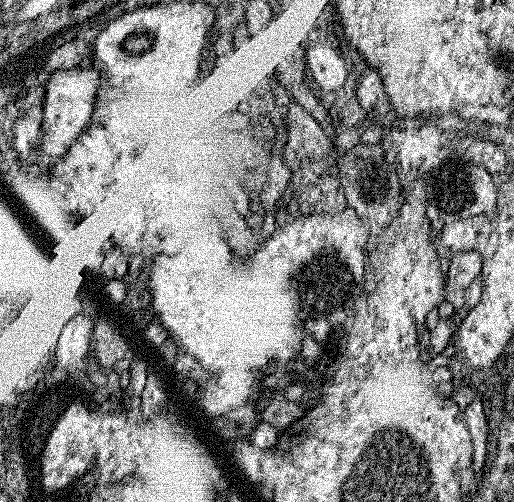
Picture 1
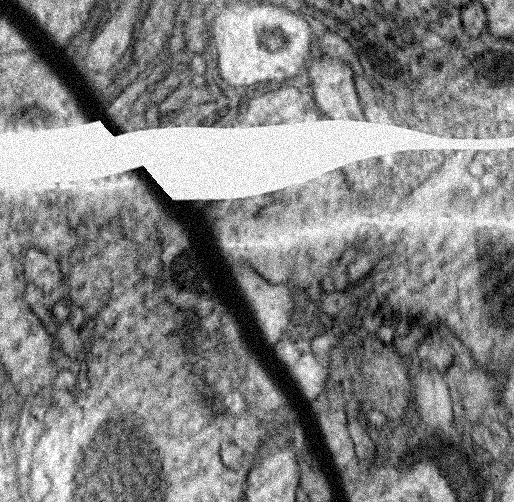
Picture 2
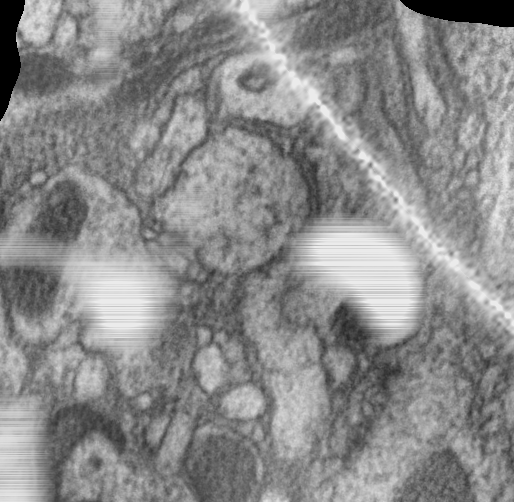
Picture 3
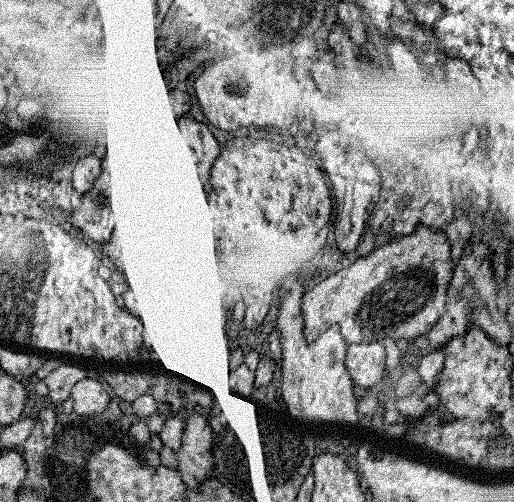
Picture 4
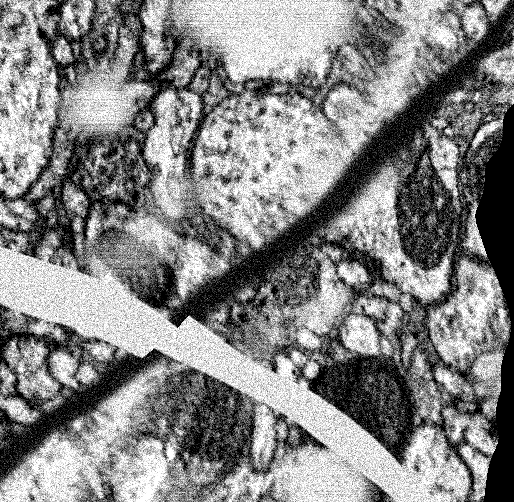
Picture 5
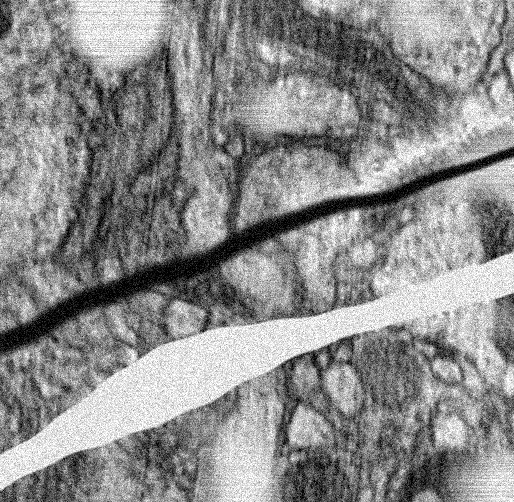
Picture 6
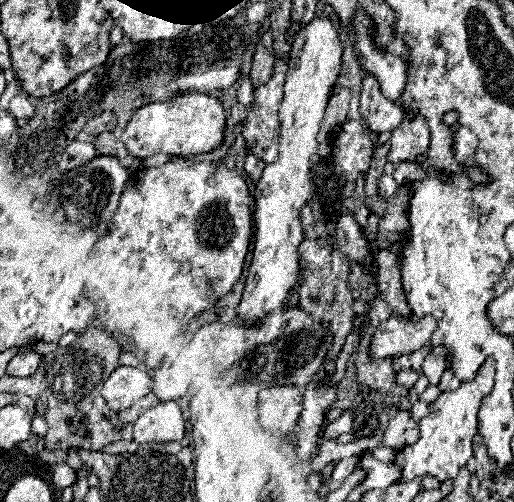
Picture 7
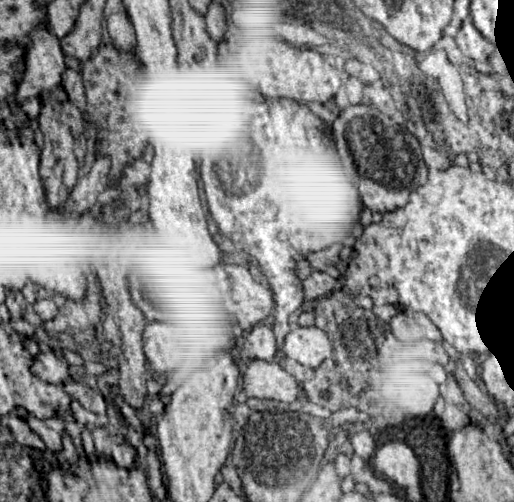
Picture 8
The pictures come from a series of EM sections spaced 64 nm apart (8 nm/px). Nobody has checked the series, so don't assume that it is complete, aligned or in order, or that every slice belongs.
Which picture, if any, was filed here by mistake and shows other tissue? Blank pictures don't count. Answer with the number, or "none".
none

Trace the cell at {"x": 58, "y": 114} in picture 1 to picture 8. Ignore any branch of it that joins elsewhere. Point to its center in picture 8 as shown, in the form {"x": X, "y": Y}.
{"x": 385, "y": 162}

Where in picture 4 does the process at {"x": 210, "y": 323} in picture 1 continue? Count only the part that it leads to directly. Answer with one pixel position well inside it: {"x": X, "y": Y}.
{"x": 316, "y": 392}

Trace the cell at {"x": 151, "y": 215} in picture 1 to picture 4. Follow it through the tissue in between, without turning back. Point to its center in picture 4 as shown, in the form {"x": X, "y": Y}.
{"x": 269, "y": 213}

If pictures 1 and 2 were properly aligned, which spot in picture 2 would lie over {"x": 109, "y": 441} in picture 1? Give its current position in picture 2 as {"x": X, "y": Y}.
{"x": 388, "y": 493}

